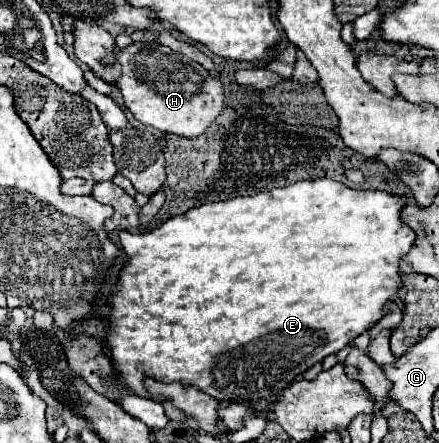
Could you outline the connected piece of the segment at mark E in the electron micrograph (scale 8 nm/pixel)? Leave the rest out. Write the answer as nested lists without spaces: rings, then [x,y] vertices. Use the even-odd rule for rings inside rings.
[[[323,177],[313,181],[299,181],[299,183],[273,189],[273,191],[263,191],[253,197],[235,197],[229,201],[213,203],[213,205],[193,207],[189,213],[171,217],[161,227],[149,233],[133,235],[129,231],[121,231],[119,239],[125,249],[127,263],[119,271],[117,285],[109,297],[111,313],[105,317],[105,323],[109,329],[105,335],[107,351],[113,363],[113,369],[117,373],[117,379],[133,395],[147,397],[159,403],[163,403],[163,397],[155,397],[147,391],[145,377],[151,377],[161,383],[177,381],[177,383],[183,383],[185,387],[191,385],[191,387],[197,387],[201,393],[207,393],[209,397],[217,401],[227,401],[227,403],[245,403],[245,405],[259,407],[263,405],[263,401],[277,397],[277,393],[285,389],[285,385],[289,385],[293,379],[303,375],[313,363],[323,361],[327,355],[341,351],[361,331],[367,331],[373,323],[377,323],[385,315],[383,311],[385,303],[389,303],[401,287],[399,261],[409,251],[415,237],[415,233],[407,225],[403,225],[399,219],[401,207],[403,207],[401,199],[391,193],[349,189],[343,183]]]

